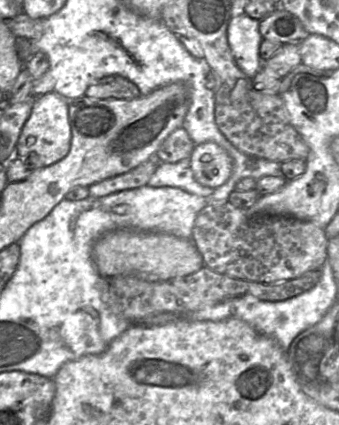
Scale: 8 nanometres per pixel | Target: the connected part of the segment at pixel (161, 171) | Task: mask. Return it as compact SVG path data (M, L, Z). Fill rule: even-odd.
M190 158L182 159L176 163L160 162L147 185L177 187L206 198L211 196L215 190L197 182L191 168Z

